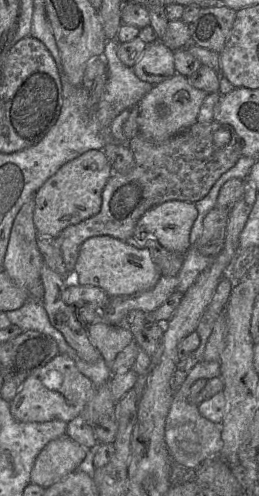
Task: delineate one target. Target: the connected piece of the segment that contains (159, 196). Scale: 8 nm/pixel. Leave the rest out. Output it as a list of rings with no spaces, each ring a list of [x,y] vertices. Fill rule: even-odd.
[[[215,120],[195,122],[160,143],[149,141],[140,134],[128,141],[134,156],[134,168],[124,175],[113,172],[103,189],[99,213],[66,227],[56,238],[66,269],[72,274],[72,278],[80,247],[87,239],[105,235],[126,241],[133,236],[138,220],[152,207],[173,200],[195,203],[208,194],[221,175],[231,169],[241,157],[240,139],[233,129],[226,146],[219,148],[214,145],[213,135],[222,126],[228,125]]]

